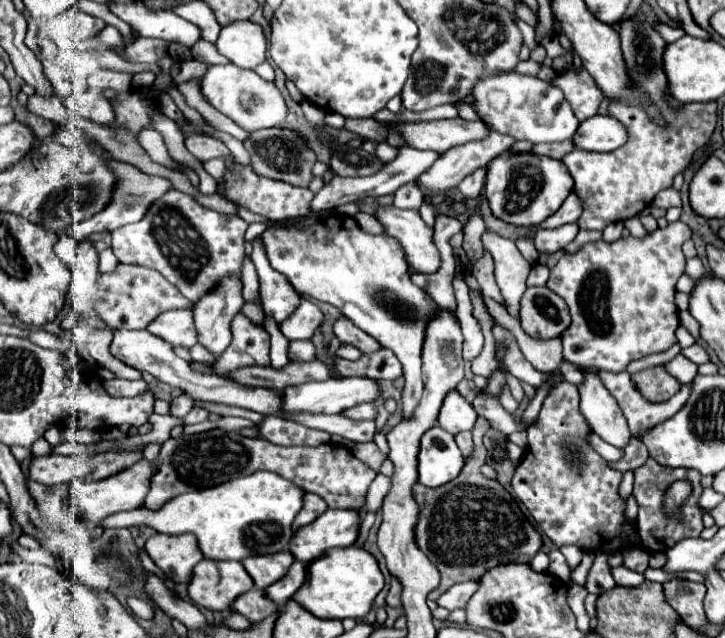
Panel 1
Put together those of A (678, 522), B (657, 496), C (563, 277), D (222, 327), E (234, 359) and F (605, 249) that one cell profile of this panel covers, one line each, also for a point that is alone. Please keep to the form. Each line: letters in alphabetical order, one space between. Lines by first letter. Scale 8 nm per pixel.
A B
C F
D
E

